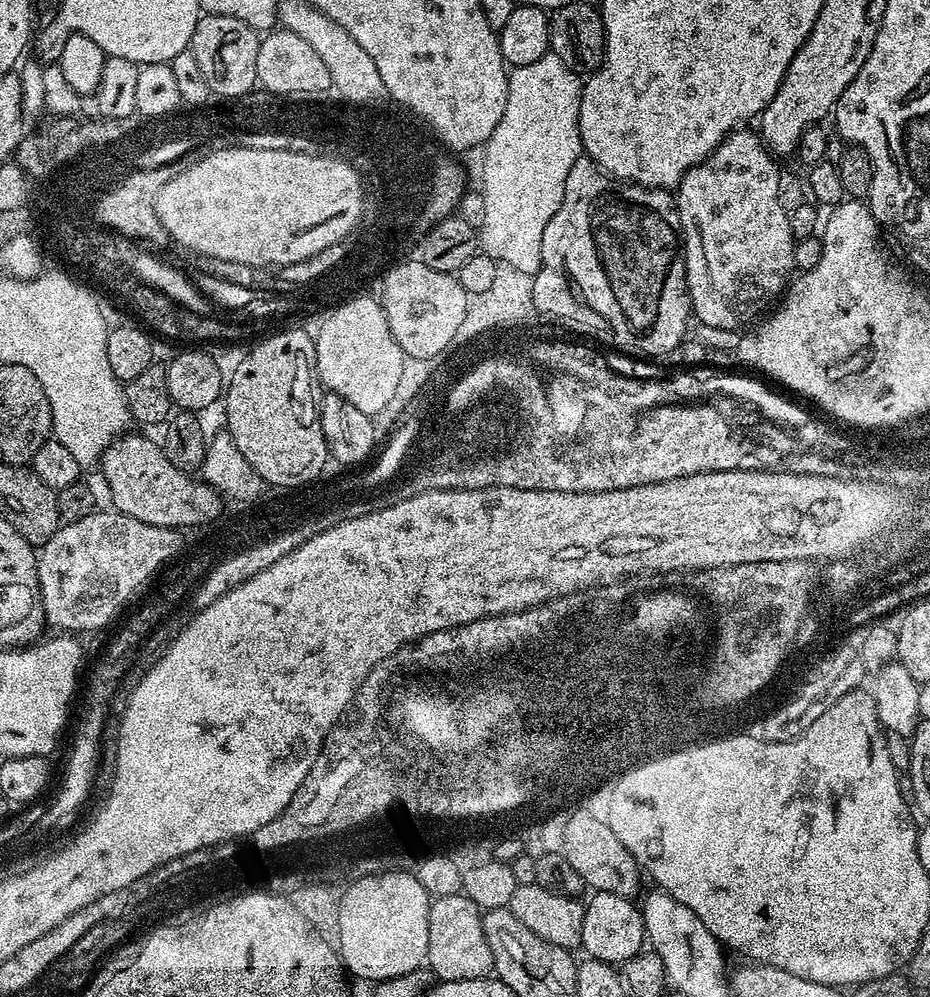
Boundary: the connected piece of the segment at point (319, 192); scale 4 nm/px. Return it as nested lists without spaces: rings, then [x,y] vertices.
[[[226,148],[215,149],[209,151],[209,156],[204,156],[201,160],[193,162],[189,168],[181,167],[177,171],[174,178],[170,178],[170,182],[166,182],[166,186],[162,186],[162,190],[156,199],[156,209],[158,210],[158,218],[162,222],[162,226],[166,226],[166,230],[170,233],[173,241],[181,249],[189,252],[195,252],[197,257],[204,258],[209,256],[209,261],[225,260],[232,263],[244,263],[250,267],[267,269],[268,264],[278,264],[277,266],[292,265],[308,259],[314,254],[318,254],[320,250],[324,250],[328,246],[333,246],[339,240],[346,239],[347,236],[353,234],[356,226],[353,220],[359,211],[360,191],[359,184],[356,182],[352,173],[347,173],[343,164],[339,161],[340,156],[311,156],[310,154],[291,153],[290,150],[272,150],[272,149],[250,149],[250,148]]]

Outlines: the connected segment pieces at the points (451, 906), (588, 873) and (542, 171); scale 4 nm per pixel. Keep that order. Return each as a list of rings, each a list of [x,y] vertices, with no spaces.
[[[466,895],[438,896],[428,905],[428,959],[437,981],[482,978],[493,971],[490,946],[482,930],[482,910]]]
[[[573,811],[564,824],[564,845],[562,851],[566,862],[574,866],[577,874],[582,874],[585,885],[596,892],[609,892],[629,898],[641,891],[642,869],[636,859],[618,842],[618,834],[610,830],[607,819],[595,816],[592,812]]]
[[[551,54],[530,62],[530,66],[512,68],[508,73],[508,97],[502,122],[494,130],[491,151],[487,163],[487,205],[485,221],[487,228],[478,230],[478,244],[485,253],[496,253],[506,258],[504,264],[527,278],[536,275],[542,258],[542,230],[546,230],[548,216],[559,204],[564,187],[564,175],[569,166],[582,154],[580,146],[580,94],[582,80],[577,69],[566,66],[562,58]]]

